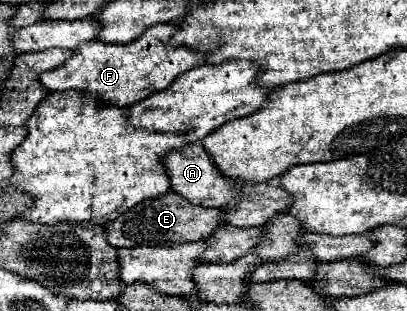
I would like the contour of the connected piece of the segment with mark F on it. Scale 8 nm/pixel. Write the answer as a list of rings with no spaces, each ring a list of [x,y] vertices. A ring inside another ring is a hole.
[[[156,23],[142,37],[138,37],[132,43],[120,45],[120,43],[104,43],[104,41],[88,41],[84,47],[74,51],[74,57],[70,57],[64,65],[58,69],[46,71],[40,81],[46,89],[52,91],[66,91],[66,89],[84,89],[90,93],[96,93],[100,101],[110,101],[112,105],[124,107],[132,105],[136,101],[146,99],[150,93],[162,91],[178,75],[184,75],[188,69],[194,69],[204,63],[206,53],[192,47],[186,49],[170,45],[172,35],[176,33],[176,23]]]

